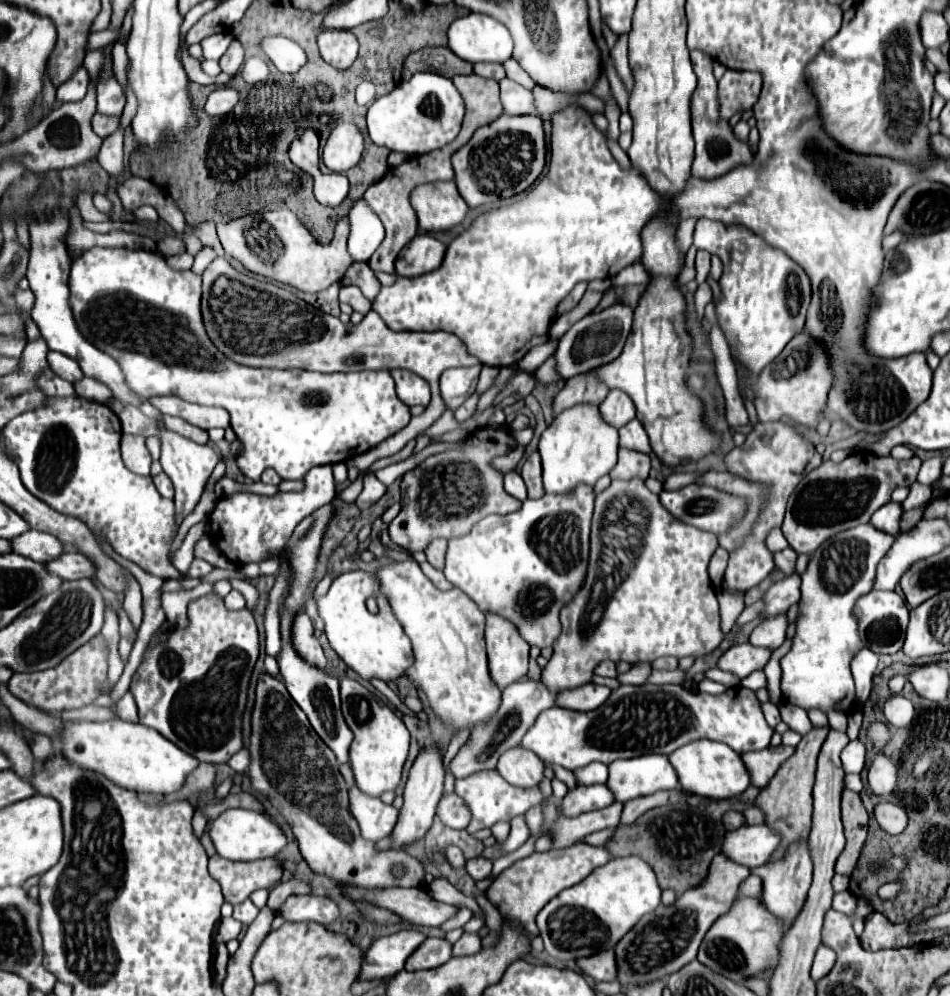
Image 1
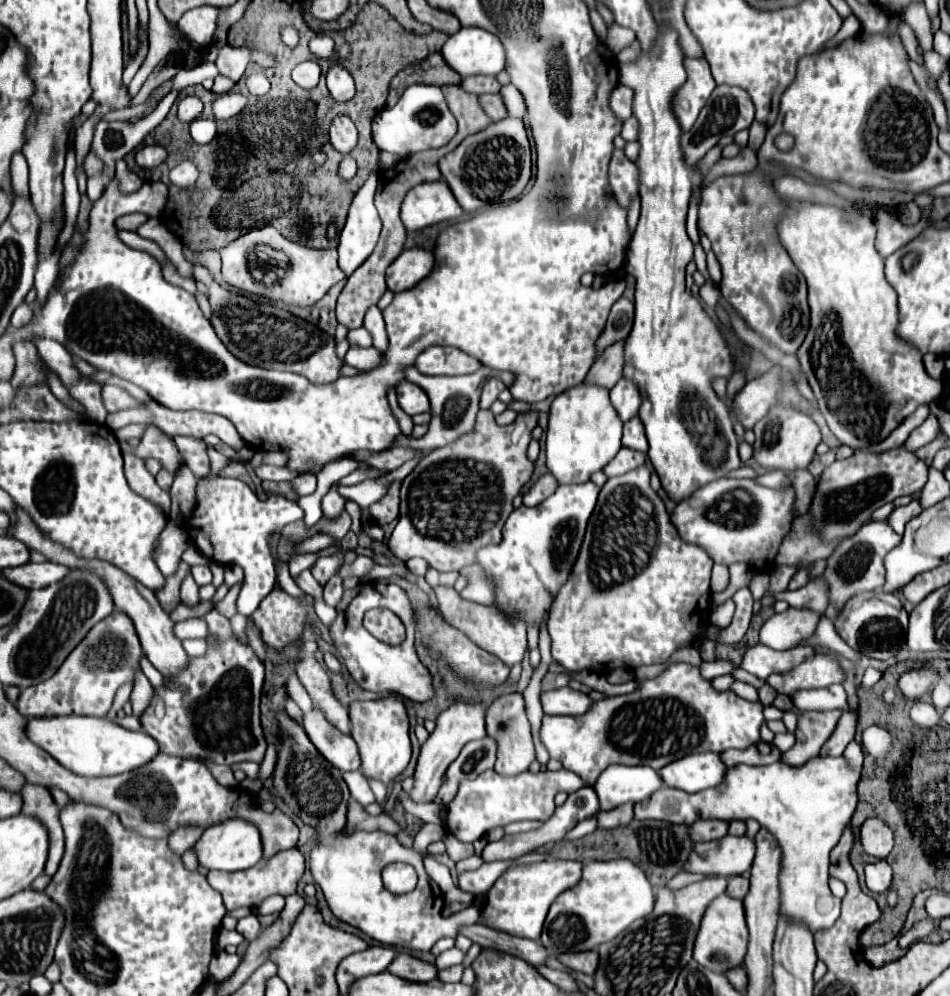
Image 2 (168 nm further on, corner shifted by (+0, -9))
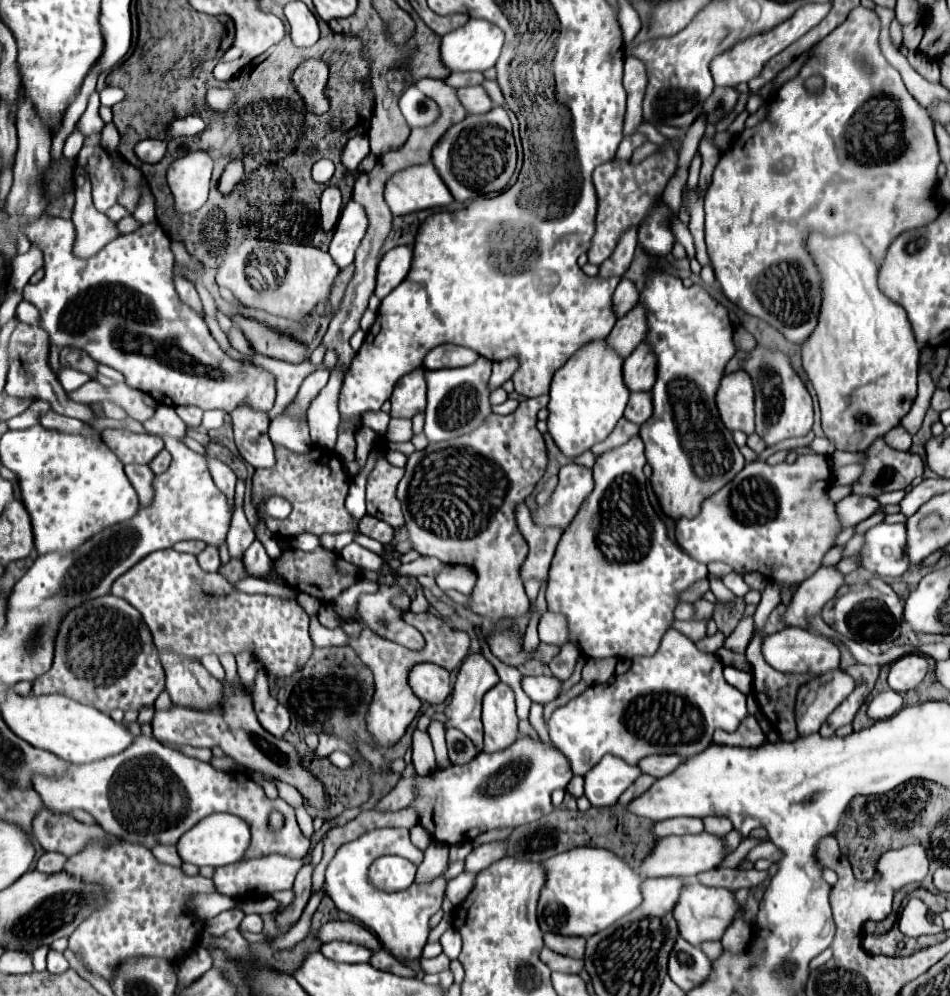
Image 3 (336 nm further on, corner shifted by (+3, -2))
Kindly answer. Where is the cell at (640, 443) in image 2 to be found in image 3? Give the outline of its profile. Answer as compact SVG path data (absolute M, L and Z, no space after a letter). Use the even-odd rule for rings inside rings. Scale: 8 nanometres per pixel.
M635 391L631 393L629 397L629 403L627 403L627 409L625 409L625 417L637 425L645 423L649 417L651 417L651 391Z

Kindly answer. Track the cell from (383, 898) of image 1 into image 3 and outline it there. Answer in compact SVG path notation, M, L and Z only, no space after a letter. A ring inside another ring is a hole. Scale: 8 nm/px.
M543 947L541 951L541 961L551 969L551 971L559 971L559 973L571 973L577 975L583 971L583 959L573 959L573 957L565 957L559 955L547 947Z

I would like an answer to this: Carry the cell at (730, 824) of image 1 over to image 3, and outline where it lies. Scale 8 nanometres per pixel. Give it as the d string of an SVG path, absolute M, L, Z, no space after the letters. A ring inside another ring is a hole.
M675 817L667 821L655 823L655 835L667 837L667 835L687 835L687 833L703 833L703 821L693 817Z

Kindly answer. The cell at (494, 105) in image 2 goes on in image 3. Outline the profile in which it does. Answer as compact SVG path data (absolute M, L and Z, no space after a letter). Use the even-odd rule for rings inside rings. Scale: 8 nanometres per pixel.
M481 85L461 87L461 89L457 89L457 93L459 93L459 103L463 103L465 111L471 115L487 113L489 109L493 109L493 101L489 99L489 95L483 91Z

